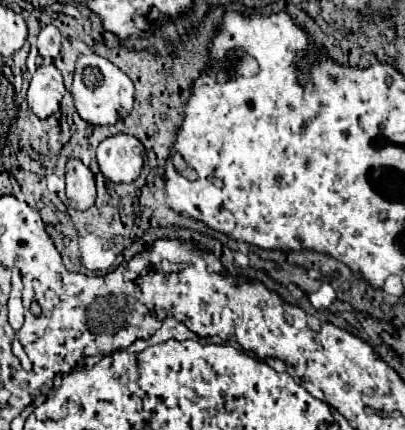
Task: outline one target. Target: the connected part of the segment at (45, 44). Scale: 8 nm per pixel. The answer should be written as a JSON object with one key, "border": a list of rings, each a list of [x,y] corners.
{"border":[[[45,26],[37,36],[37,50],[45,60],[55,60],[61,52],[61,34],[55,26]]]}

